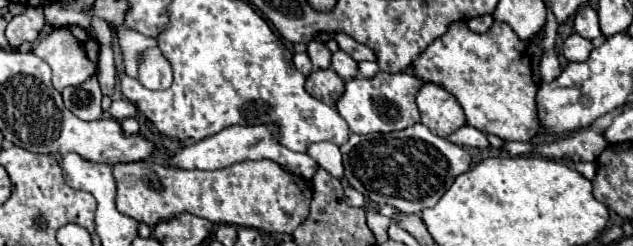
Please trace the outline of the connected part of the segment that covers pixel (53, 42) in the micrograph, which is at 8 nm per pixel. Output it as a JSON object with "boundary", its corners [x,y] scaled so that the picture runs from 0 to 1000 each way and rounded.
{"boundary":[[[95,106],[82,114],[73,146],[63,154],[60,179],[54,179],[51,211],[76,252],[85,301],[85,358],[98,374],[107,350],[126,350],[133,341],[142,309],[152,301],[155,285],[155,220],[158,220],[158,179],[142,146],[136,114],[126,106]]]}

